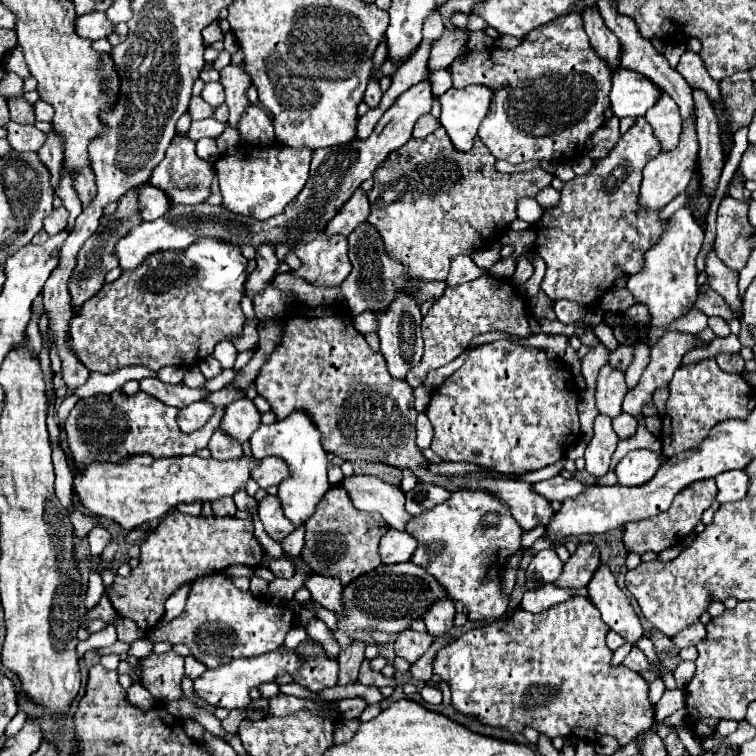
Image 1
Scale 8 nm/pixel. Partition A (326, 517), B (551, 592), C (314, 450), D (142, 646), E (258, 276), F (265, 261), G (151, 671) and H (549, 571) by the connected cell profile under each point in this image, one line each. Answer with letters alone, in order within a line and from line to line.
A
B
C
D
E F
G
H

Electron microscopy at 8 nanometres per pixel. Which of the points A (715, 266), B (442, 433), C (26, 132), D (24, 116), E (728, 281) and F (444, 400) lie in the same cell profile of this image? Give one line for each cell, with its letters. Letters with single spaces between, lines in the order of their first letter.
A E
B F
C
D

